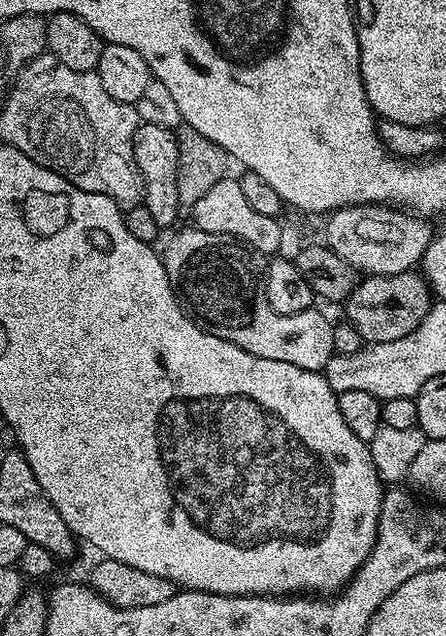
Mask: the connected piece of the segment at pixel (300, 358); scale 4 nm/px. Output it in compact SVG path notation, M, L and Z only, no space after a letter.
M188 227L161 249L161 256L179 305L206 333L249 351L254 357L293 363L314 373L326 370L329 359L335 356L335 325L319 307L297 315L281 315L269 307L263 282L268 258L245 242Z

